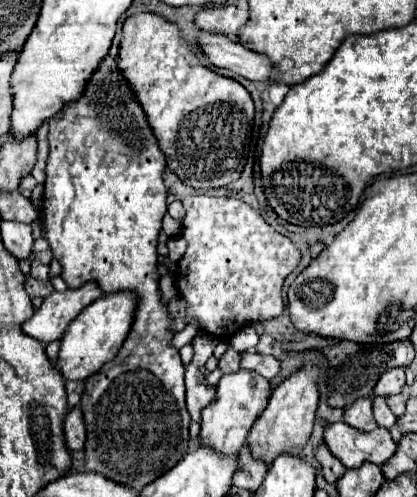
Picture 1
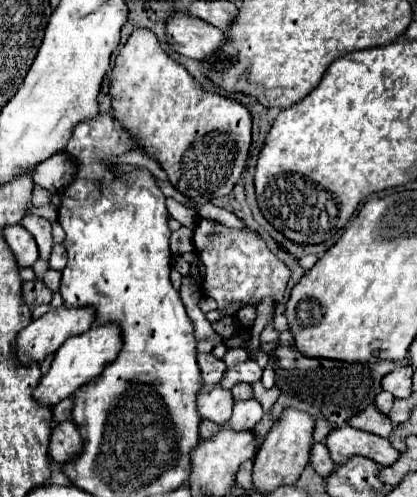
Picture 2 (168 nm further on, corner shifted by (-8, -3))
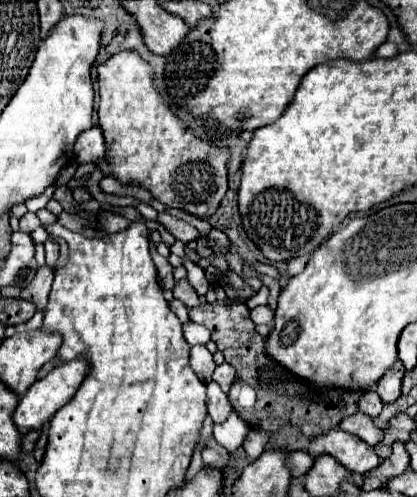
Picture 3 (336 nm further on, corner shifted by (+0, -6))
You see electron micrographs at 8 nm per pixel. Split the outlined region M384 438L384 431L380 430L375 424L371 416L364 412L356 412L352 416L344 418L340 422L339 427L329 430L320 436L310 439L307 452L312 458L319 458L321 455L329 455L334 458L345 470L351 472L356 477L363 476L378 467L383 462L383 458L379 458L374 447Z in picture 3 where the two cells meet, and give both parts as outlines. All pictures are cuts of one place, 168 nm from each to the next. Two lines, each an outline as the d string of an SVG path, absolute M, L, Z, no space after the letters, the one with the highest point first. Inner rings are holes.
M360 411L344 418L344 421L340 422L339 428L344 432L353 434L353 436L358 436L372 447L384 438L384 431L374 424L372 417Z
M339 427L311 438L307 452L312 458L329 455L356 477L371 472L383 462L374 447Z

